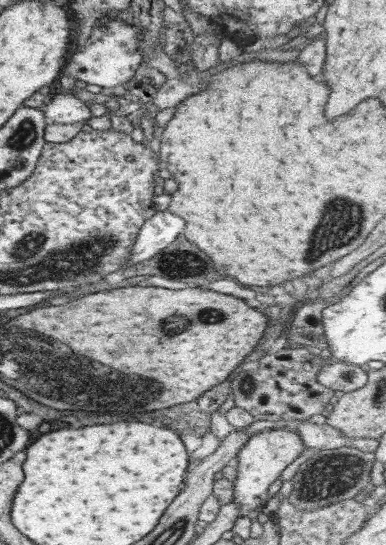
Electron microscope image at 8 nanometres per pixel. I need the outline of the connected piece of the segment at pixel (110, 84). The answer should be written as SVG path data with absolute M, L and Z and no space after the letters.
M101 16L100 19L94 21L94 24L90 30L89 37L81 43L81 47L76 47L73 55L69 57L69 62L64 66L65 71L62 75L69 76L78 81L85 82L88 85L95 85L100 89L111 89L120 85L127 84L128 81L135 75L139 62L141 62L141 55L139 55L139 43L140 29L133 24L124 22L119 17L110 20L109 18Z

